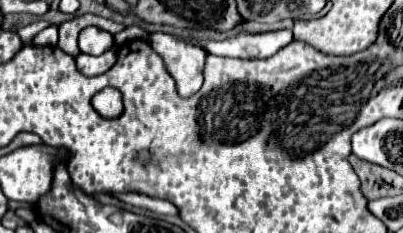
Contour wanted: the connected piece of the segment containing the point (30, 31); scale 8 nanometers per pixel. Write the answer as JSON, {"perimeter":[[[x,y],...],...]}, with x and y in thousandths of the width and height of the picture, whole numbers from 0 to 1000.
{"perimeter":[[[97,86],[97,94],[82,94],[82,103],[72,103],[72,112],[57,112],[42,146],[52,155],[57,189],[77,189],[82,163],[87,163],[112,112],[117,112],[117,94],[112,94],[112,86]]]}

